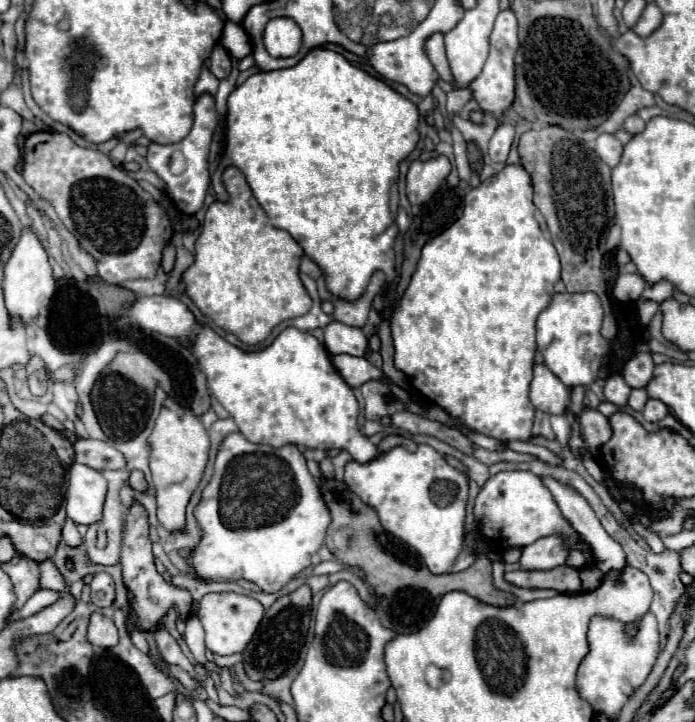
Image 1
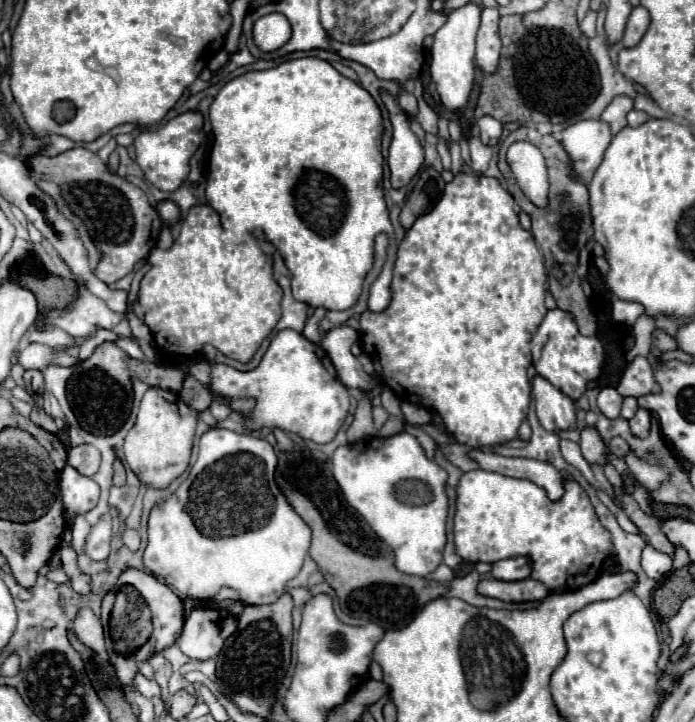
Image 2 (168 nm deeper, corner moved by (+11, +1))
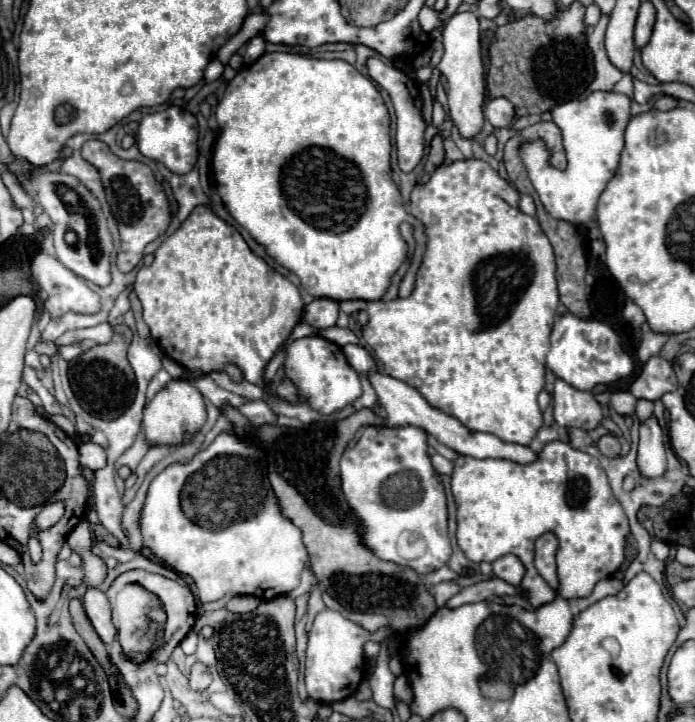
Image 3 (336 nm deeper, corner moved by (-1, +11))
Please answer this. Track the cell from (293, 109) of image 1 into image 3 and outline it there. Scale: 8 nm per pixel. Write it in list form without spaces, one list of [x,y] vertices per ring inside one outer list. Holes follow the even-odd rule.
[[[264,53],[252,65],[238,71],[238,75],[228,83],[222,101],[216,107],[216,119],[220,127],[220,137],[214,145],[214,179],[218,195],[222,197],[228,213],[240,223],[258,243],[266,247],[266,251],[286,269],[298,275],[302,289],[312,297],[330,297],[334,301],[346,299],[364,299],[378,301],[390,285],[390,277],[398,271],[402,261],[406,259],[408,245],[400,237],[398,225],[408,221],[414,225],[414,217],[406,213],[400,191],[390,177],[390,113],[384,105],[380,91],[372,85],[368,77],[364,77],[354,65],[340,59],[314,59],[294,53]]]

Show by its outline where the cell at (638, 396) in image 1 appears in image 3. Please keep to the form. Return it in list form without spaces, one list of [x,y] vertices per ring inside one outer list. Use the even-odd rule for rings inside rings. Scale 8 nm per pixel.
[[[640,399],[640,401],[636,403],[636,415],[638,415],[640,421],[648,419],[648,417],[652,415],[652,411],[654,411],[654,403],[652,403],[652,401],[648,401],[648,399]]]

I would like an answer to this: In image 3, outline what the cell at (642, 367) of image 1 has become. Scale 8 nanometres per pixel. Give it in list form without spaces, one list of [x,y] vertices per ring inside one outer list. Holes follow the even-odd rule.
[[[654,355],[648,359],[648,363],[644,363],[640,375],[632,381],[630,393],[636,399],[656,401],[664,393],[674,391],[676,385],[678,385],[678,381],[676,381],[674,373],[672,373],[672,381],[670,381],[670,363],[666,359],[662,359],[660,355]]]

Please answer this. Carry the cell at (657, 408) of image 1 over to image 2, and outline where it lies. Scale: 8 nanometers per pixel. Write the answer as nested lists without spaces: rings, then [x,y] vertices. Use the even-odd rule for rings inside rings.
[[[638,409],[636,415],[630,419],[630,431],[636,437],[640,437],[640,439],[648,437],[648,431],[650,431],[650,413],[646,409]]]

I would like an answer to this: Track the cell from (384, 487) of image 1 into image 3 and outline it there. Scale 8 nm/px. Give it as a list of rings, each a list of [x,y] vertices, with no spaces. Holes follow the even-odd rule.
[[[364,427],[354,447],[348,447],[340,459],[342,489],[348,505],[364,525],[364,543],[384,561],[412,567],[416,573],[432,573],[448,563],[452,547],[448,539],[448,503],[442,479],[428,455],[428,435],[420,427]]]

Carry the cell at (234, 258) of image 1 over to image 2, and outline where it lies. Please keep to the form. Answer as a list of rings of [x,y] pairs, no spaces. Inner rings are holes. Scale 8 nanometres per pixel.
[[[196,205],[196,207],[192,207],[190,213],[188,213],[188,217],[186,217],[184,223],[182,223],[182,231],[180,231],[178,239],[174,241],[174,245],[170,247],[170,251],[164,251],[164,249],[152,249],[152,251],[150,251],[150,255],[148,255],[148,259],[146,259],[146,261],[150,263],[150,271],[148,271],[148,273],[142,277],[142,281],[140,281],[138,303],[140,303],[140,307],[144,309],[142,319],[144,319],[144,323],[148,325],[148,329],[152,331],[152,337],[154,337],[154,343],[156,343],[158,351],[160,351],[164,357],[176,361],[178,355],[188,359],[188,357],[194,357],[194,355],[202,353],[204,345],[212,345],[212,347],[216,347],[222,355],[226,355],[226,357],[230,357],[230,359],[236,359],[236,361],[240,361],[240,363],[250,363],[252,357],[254,357],[254,353],[256,353],[258,347],[262,345],[262,341],[274,331],[276,323],[280,321],[282,289],[280,289],[280,285],[278,285],[278,283],[274,281],[274,277],[272,277],[272,253],[274,253],[274,247],[272,247],[260,233],[246,233],[246,235],[226,233],[226,231],[220,227],[220,217],[218,217],[218,213],[216,213],[210,205]]]

